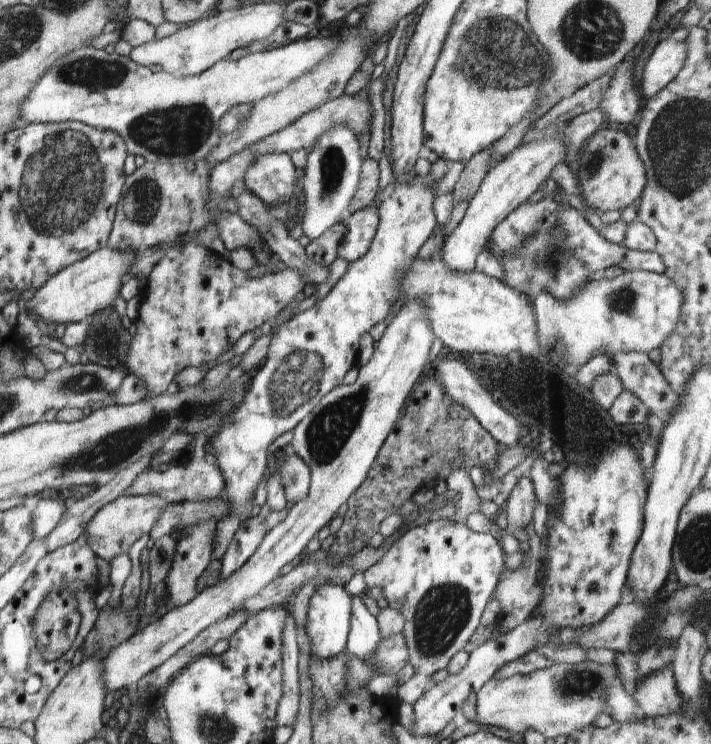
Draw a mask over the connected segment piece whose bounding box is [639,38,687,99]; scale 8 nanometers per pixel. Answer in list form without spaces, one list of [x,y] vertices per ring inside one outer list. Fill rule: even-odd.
[[[670,38],[660,41],[646,60],[639,90],[644,98],[657,95],[660,90],[674,80],[682,68],[686,56],[687,43],[676,42]]]

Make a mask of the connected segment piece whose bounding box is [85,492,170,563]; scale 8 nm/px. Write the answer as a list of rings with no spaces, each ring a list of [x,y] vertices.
[[[125,492],[117,499],[104,505],[86,524],[87,544],[95,555],[110,563],[115,556],[124,552],[128,553],[133,542],[143,534],[148,534],[149,530],[152,530],[155,525],[161,510],[169,504],[169,501],[162,500],[154,495],[132,496],[132,494]]]

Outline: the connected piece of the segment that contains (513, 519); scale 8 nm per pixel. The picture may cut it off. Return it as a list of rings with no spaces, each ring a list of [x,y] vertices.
[[[521,477],[505,502],[507,526],[502,531],[508,531],[514,535],[516,528],[525,529],[527,524],[532,524],[532,512],[536,498],[532,481]]]

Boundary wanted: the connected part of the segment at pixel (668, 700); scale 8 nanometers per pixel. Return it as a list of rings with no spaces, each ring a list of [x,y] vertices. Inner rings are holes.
[[[672,665],[643,679],[635,688],[633,697],[644,717],[664,717],[681,710],[683,698],[676,688]]]

